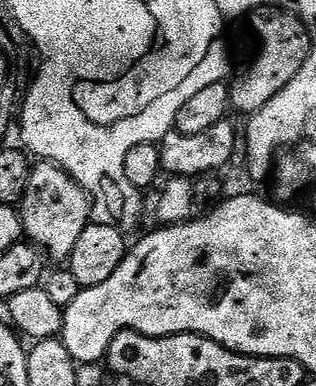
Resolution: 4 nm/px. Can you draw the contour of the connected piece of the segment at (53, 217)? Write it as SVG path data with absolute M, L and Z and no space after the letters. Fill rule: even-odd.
M41 161L34 166L31 181L27 181L27 193L19 204L19 214L24 238L41 248L50 260L65 261L68 260L71 249L75 249L75 244L79 242L83 229L87 229L90 225L91 204L88 193L63 168Z

